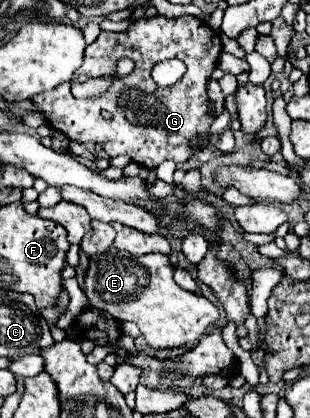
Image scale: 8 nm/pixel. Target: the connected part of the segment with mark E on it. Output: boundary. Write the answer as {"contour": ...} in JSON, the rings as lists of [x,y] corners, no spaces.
{"contour":[[[111,247],[107,253],[91,257],[85,293],[91,307],[111,313],[117,321],[137,323],[147,345],[157,351],[185,345],[195,347],[203,335],[219,329],[219,309],[203,295],[179,287],[173,279],[173,271],[165,255],[151,253],[131,257]]]}

